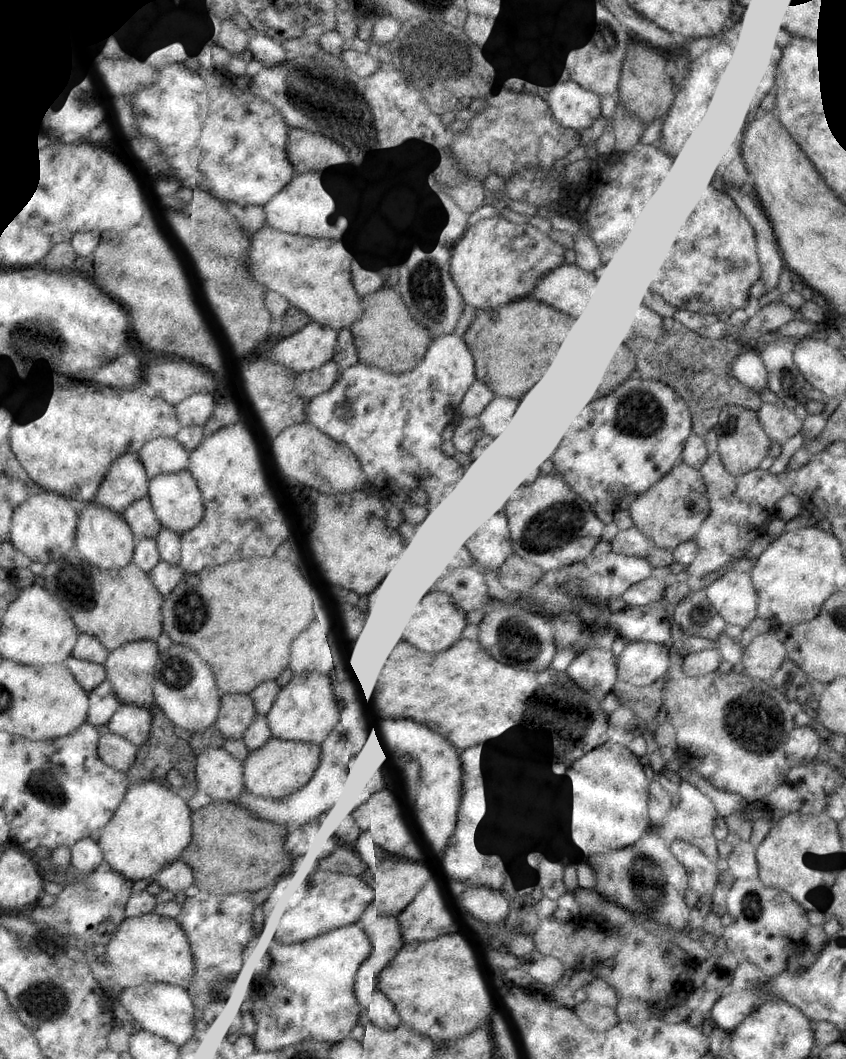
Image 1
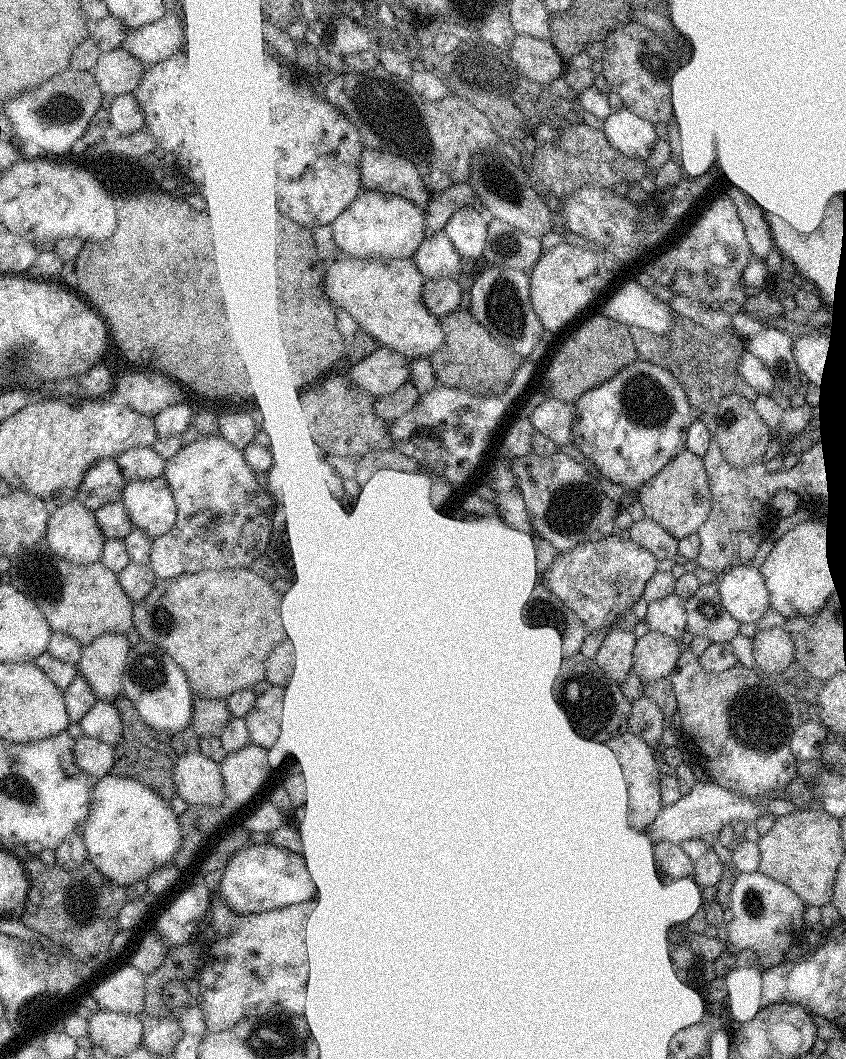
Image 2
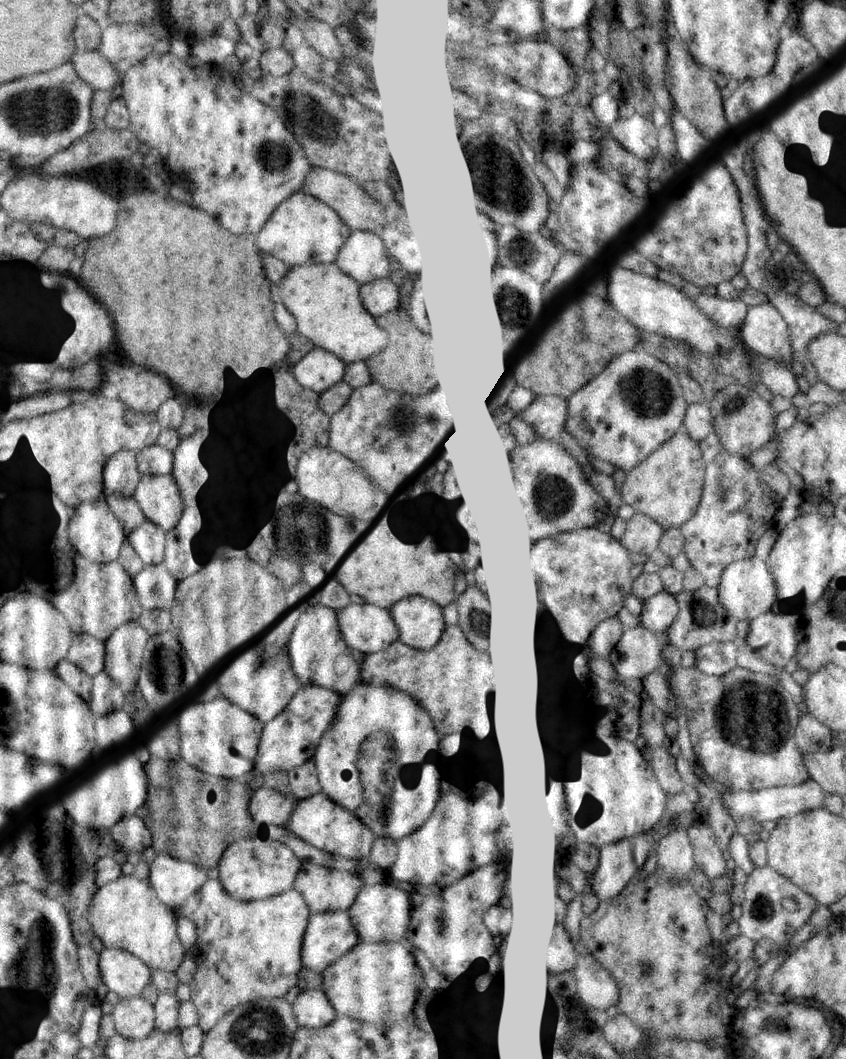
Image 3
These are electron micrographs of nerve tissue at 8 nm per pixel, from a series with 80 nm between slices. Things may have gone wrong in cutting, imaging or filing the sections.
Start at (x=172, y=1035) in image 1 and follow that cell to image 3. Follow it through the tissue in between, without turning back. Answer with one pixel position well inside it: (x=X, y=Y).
(x=125, y=975)

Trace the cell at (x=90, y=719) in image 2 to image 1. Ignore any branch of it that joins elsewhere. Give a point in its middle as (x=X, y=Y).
(x=131, y=723)

